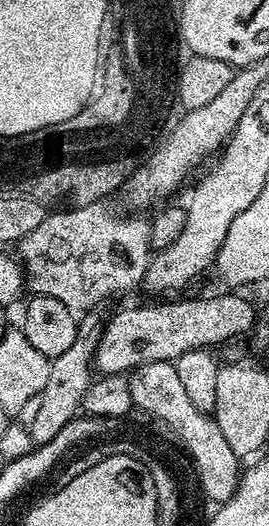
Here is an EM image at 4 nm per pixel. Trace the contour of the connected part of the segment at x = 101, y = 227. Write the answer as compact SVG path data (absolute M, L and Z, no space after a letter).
M99 202L90 205L85 205L82 208L72 208L69 210L54 210L51 211L40 222L40 226L36 226L36 230L32 230L32 234L28 234L23 240L17 241L16 251L17 259L22 265L24 273L24 284L27 289L35 296L51 296L60 302L64 302L64 306L68 306L70 311L75 314L85 314L91 310L97 309L98 304L105 302L109 296L118 296L121 292L130 292L134 287L139 287L142 284L142 279L146 273L146 268L152 259L152 249L150 247L150 220L144 218L141 220L141 215L130 214L134 216L121 216L118 212L113 212L108 206L109 203Z

